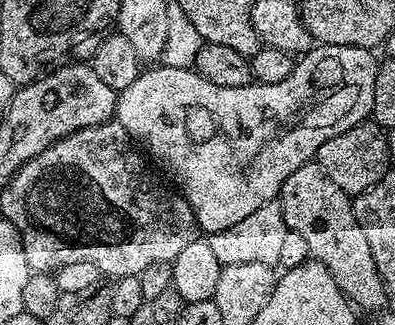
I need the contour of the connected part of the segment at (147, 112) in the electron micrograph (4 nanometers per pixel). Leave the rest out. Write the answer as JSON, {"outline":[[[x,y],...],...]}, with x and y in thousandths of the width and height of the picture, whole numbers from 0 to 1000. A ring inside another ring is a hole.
{"outline":[[[800,138],[792,142],[790,154],[767,160],[747,185],[734,237],[724,237],[724,249],[701,249],[696,262],[641,249],[625,255],[620,268],[542,262],[537,252],[522,249],[522,237],[511,237],[484,206],[441,212],[413,200],[385,200],[377,203],[385,206],[377,218],[375,209],[357,215],[352,237],[339,249],[339,262],[301,280],[294,298],[289,366],[291,375],[314,388],[316,418],[332,422],[347,443],[354,437],[367,452],[362,462],[372,468],[380,489],[380,474],[385,474],[387,492],[382,489],[382,498],[387,505],[395,498],[435,548],[438,566],[433,563],[433,572],[463,600],[481,631],[481,643],[496,671],[499,702],[509,714],[539,723],[562,705],[582,705],[582,692],[603,692],[603,680],[633,668],[633,655],[643,655],[643,643],[663,643],[663,631],[691,622],[706,603],[724,545],[734,545],[734,532],[744,532],[744,520],[792,498],[805,458],[815,458],[815,446],[825,446],[825,434],[835,434],[835,422],[856,422],[856,409],[876,409],[876,397],[924,375],[939,357],[942,326],[947,323],[947,237],[957,203],[957,182],[949,182],[942,169],[949,166],[927,145]]]}

